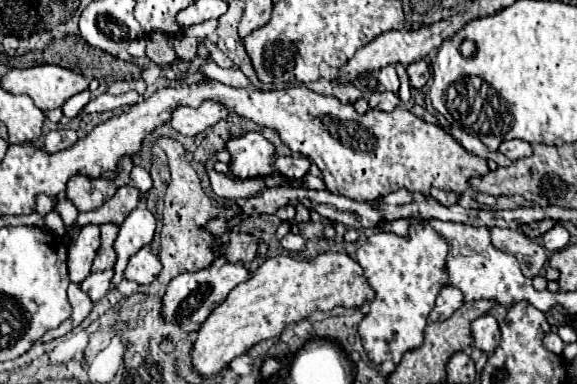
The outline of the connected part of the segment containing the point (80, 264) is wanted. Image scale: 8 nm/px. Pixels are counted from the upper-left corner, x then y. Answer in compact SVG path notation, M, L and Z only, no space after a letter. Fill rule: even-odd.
M85 225L79 231L79 235L73 241L73 245L69 247L69 255L67 255L69 277L73 283L81 283L89 277L87 271L91 271L91 263L95 259L99 243L101 243L101 235L99 235L97 225Z

